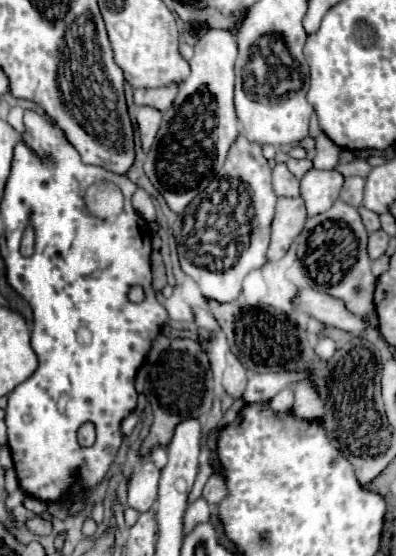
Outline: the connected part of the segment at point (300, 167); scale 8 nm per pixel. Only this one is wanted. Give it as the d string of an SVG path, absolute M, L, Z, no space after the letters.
M288 158L288 168L296 178L302 178L310 168L312 168L312 160L304 158L304 160L296 160L296 158Z

